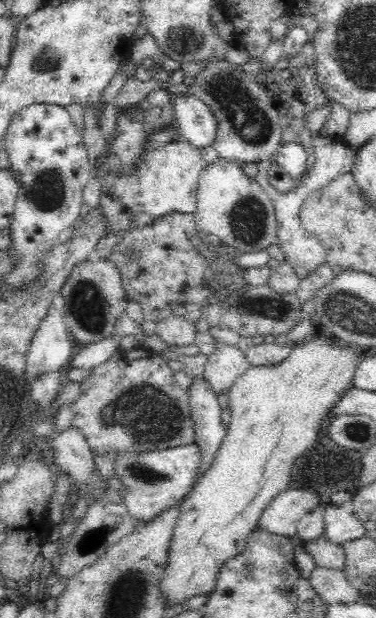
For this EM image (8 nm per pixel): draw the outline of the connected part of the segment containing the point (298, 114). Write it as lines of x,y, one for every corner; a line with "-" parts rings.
305,43
297,55
282,55
278,62
272,64
272,68
257,80
265,86
267,95
272,99
277,109
281,127
283,128
279,147
284,143
298,143
312,151
311,132
303,124
306,112
316,111
319,107
325,106
328,97
316,82
315,71
315,50
310,43

